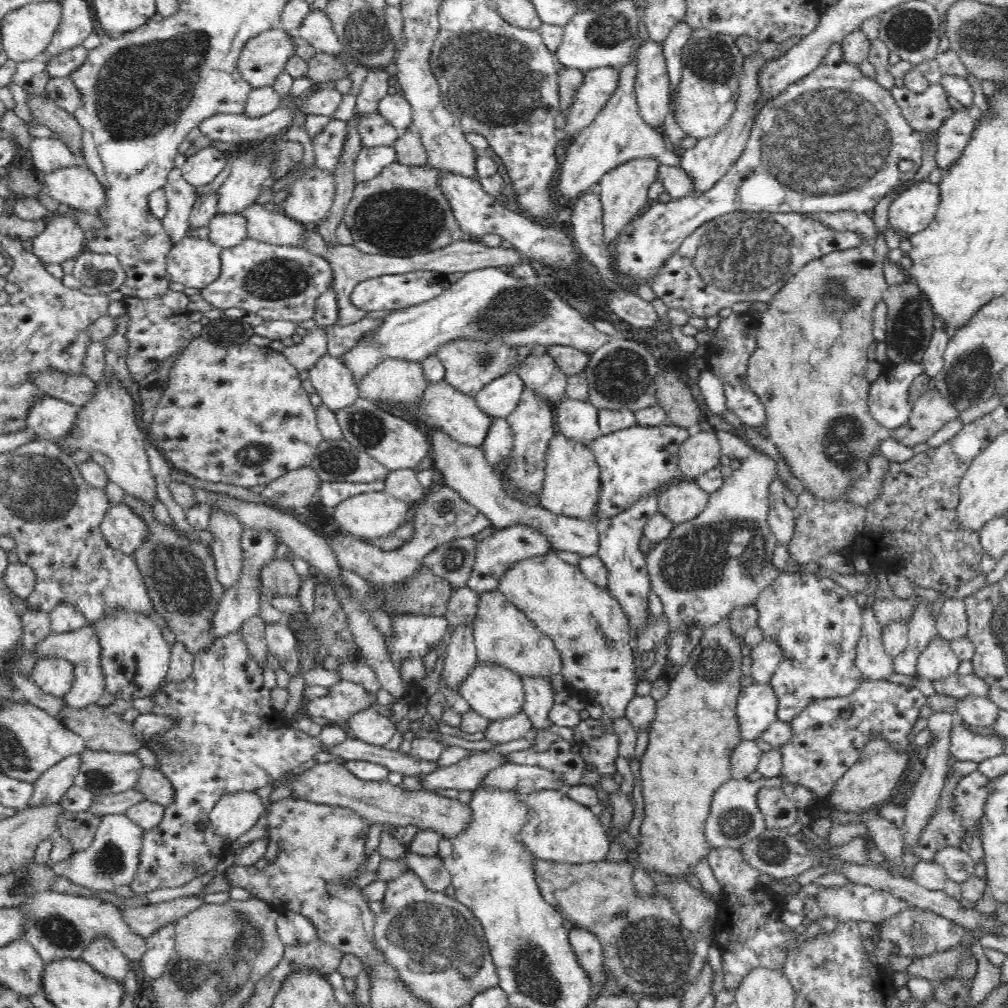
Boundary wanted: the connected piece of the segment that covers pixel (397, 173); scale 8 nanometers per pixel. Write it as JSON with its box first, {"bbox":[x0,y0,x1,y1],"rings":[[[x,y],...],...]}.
{"bbox":[343,162,463,256],"rings":[[[394,162],[372,180],[354,188],[343,219],[351,231],[353,246],[366,254],[414,256],[427,254],[463,240],[449,199],[440,187],[437,168],[405,166]]]}

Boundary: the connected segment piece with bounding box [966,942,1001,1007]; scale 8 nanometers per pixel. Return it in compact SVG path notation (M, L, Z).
M972 942L972 948L970 949L977 958L977 971L973 978L974 982L970 986L970 994L968 994L966 1005L973 1007L982 1002L993 989L998 987L1000 984L1001 967L995 967L988 960L979 942Z

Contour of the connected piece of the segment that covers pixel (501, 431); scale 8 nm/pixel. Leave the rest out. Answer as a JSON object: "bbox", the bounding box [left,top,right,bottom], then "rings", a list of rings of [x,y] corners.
{"bbox":[480,417,514,470],"rings":[[[491,417],[491,421],[489,433],[480,448],[488,463],[492,465],[492,469],[495,470],[496,464],[500,464],[502,460],[507,464],[507,460],[510,459],[514,437],[506,418]]]}

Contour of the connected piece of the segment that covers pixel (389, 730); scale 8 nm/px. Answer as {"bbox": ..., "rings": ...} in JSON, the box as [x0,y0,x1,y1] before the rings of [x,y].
{"bbox":[348,708,397,746],"rings":[[[370,708],[351,717],[348,725],[354,731],[354,739],[372,746],[386,746],[397,732],[396,725],[386,716]]]}

